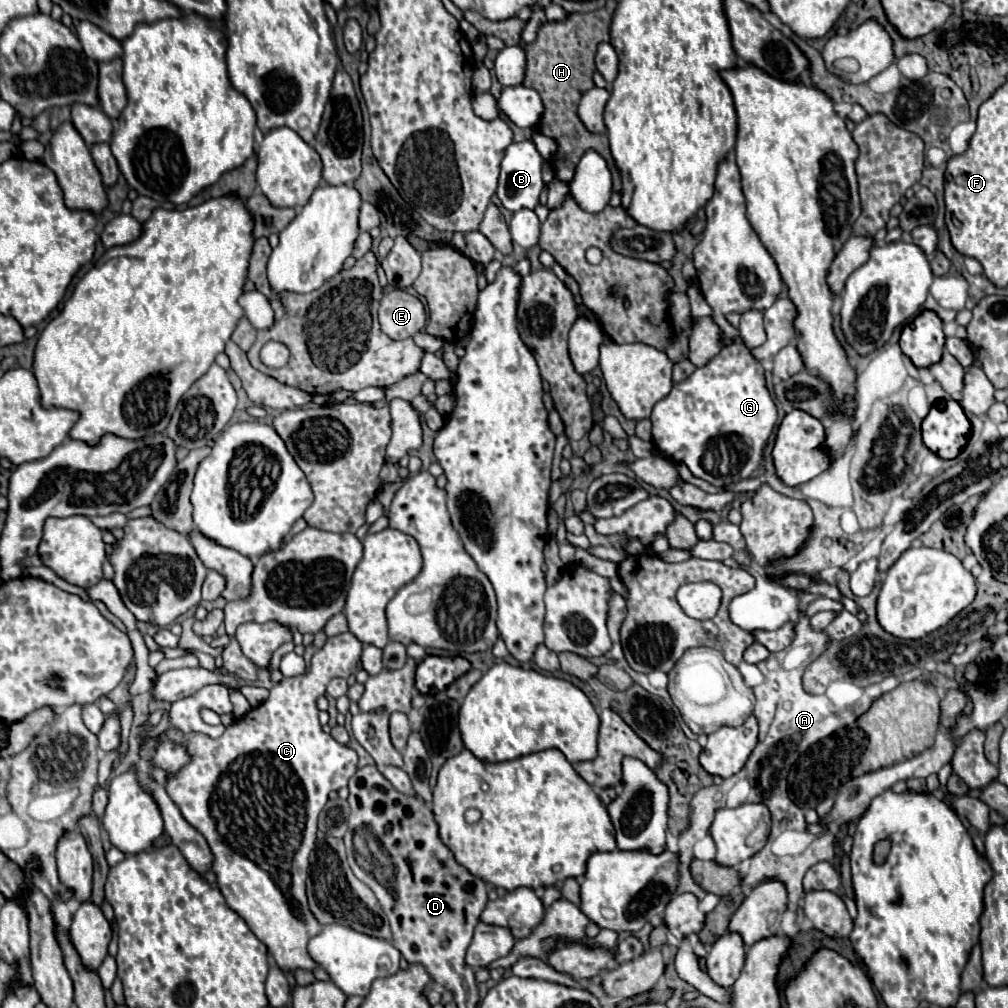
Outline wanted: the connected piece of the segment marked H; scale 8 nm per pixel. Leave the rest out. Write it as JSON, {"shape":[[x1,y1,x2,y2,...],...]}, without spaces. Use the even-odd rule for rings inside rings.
{"shape":[[598,9,598,11,590,11,590,13,572,13,568,15,568,19,564,23,560,21,548,21,542,23,538,27,536,39,532,43,522,43,522,29,526,25,526,21,518,19,518,17,510,17,506,21,488,21,486,17,482,17,480,13,474,11,466,11,464,19,468,23,472,23,478,33,484,35,496,35,500,37,506,47,510,45,520,45,526,53,526,79,524,85,532,87,540,93,542,103,544,103,544,115,538,123,538,131,544,133,546,137,556,139,558,143,558,151,556,155,548,161,554,175,562,181,570,181,574,177,574,169,580,161,580,157,588,151,594,149,598,151,614,177,614,191,622,189,622,179,620,179,620,171,610,155,610,147,608,147,608,137,606,135,598,135,598,133,590,133,582,121,578,119,578,101,582,97,582,91,592,89,594,81,592,75,596,71,594,67,594,55,596,55,596,47,600,41,608,41,608,33,610,33,610,13,606,9]]}

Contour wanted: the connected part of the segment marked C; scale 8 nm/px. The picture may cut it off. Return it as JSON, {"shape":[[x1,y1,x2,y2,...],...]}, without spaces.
{"shape":[[352,633,328,637,326,645,314,655,308,675,284,679,282,683,274,685,264,703,226,725,218,739,202,733,182,733,168,727,160,737,146,737,140,743,140,757,148,763,162,741,174,741,188,751,190,763,180,767,176,773,166,773,164,787,180,809,182,817,208,841,214,855,212,871,216,873,216,883,226,903,268,947,274,963,282,971,294,971,298,967,310,971,318,967,306,951,310,937,314,937,322,927,310,913,306,901,308,857,316,845,318,815,326,805,330,791,338,791,340,787,348,785,348,779,358,769,358,755,322,731,316,713,316,699,326,693,326,685,332,677,348,679,352,673,356,673,360,651,362,643]]}

